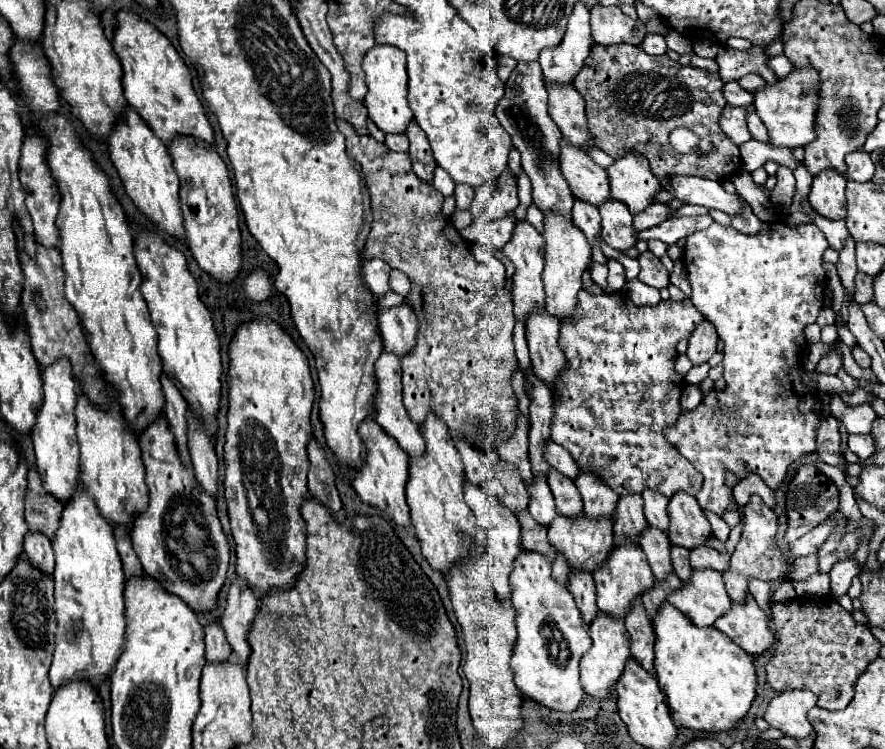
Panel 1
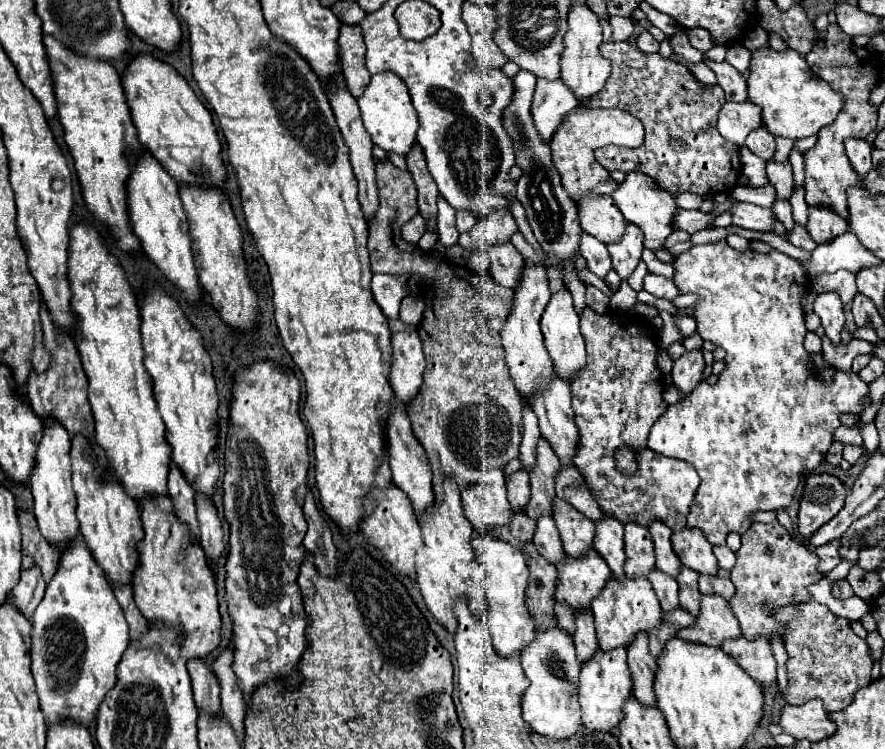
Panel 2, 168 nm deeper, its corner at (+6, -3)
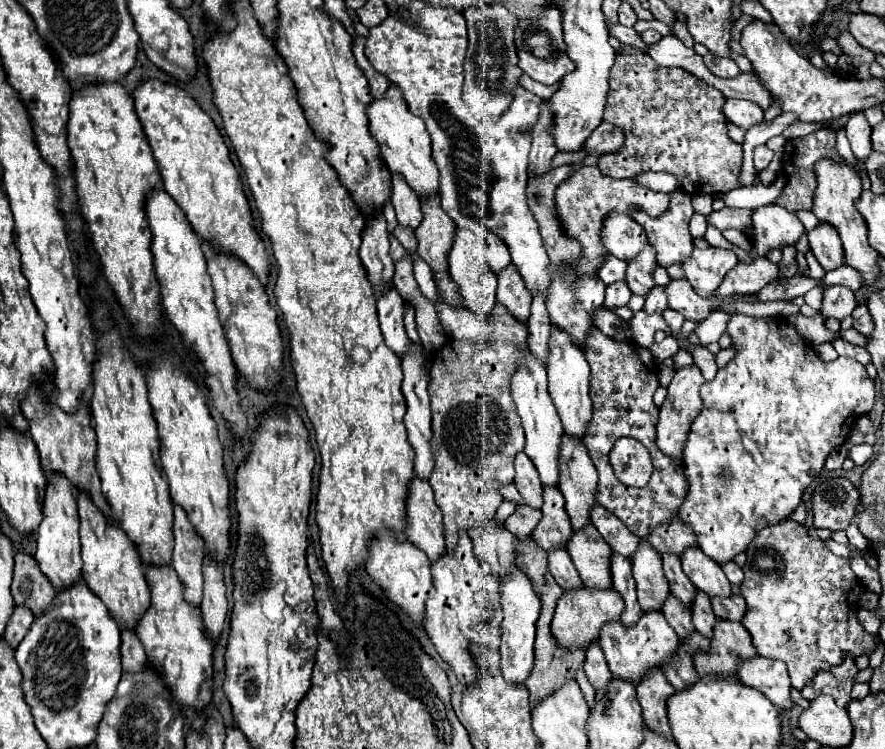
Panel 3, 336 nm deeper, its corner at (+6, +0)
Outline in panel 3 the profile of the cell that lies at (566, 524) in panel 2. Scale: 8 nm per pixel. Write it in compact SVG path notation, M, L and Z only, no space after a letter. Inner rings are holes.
M585 525L579 531L573 531L567 541L567 551L581 575L583 585L605 589L611 587L609 575L609 555L611 547L605 543L595 525Z

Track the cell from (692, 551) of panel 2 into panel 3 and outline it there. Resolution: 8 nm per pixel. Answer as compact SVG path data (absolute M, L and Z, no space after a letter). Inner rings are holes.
M697 545L695 549L687 549L687 553L681 557L681 563L685 575L699 591L707 593L709 597L731 595L731 583L727 581L721 565L711 561L711 557L707 557Z

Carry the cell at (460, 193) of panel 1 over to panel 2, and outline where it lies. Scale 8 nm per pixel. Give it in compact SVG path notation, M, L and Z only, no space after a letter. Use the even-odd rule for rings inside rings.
M457 212L457 230L459 232L471 232L475 224L475 216L471 216L471 212Z

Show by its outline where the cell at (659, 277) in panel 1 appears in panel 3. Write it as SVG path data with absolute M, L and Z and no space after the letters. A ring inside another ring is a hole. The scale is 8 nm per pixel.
M671 279L669 285L665 285L665 295L669 301L669 307L679 311L685 319L703 321L719 301L733 301L733 299L703 299L691 289L691 283L687 279Z

